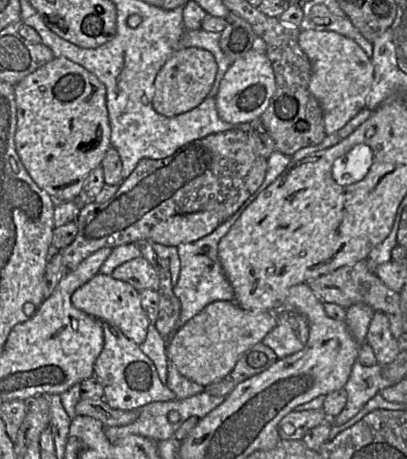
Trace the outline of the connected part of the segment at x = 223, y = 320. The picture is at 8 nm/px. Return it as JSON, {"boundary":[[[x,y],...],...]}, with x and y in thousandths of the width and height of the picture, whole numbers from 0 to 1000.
{"boundary":[[[531,656],[440,712],[415,736],[410,778],[445,817],[504,843],[560,817],[590,773],[641,747],[678,706],[676,680],[607,678],[575,656]]]}

